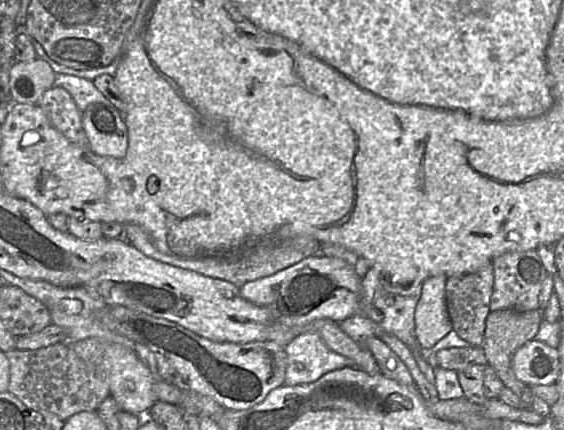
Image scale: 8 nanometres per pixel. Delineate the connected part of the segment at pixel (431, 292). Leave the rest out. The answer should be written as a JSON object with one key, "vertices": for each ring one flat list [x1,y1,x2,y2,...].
{"vertices":[[436,275,423,282,414,315,417,343,423,349,431,349,453,330,446,305,446,281,446,276]]}

